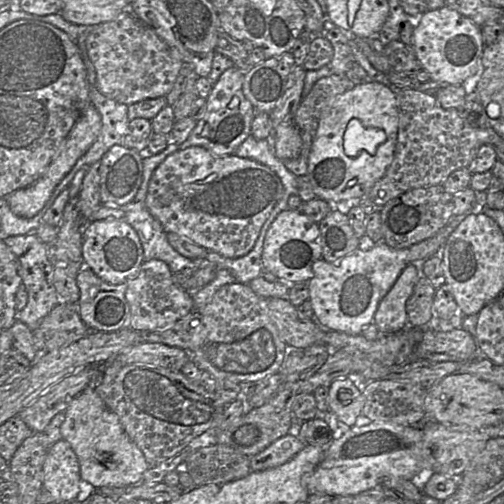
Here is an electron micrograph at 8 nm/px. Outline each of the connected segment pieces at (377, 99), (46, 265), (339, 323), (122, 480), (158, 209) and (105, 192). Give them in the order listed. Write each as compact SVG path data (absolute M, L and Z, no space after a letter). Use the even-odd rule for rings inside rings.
M378 82L354 84L352 88L341 94L333 103L328 114L323 117L315 132L308 157L307 175L317 198L330 204L344 203L351 199L367 196L373 185L381 179L394 158L399 128L398 98L388 87ZM351 119L358 119L362 125L360 147L367 147L372 154L361 151L356 157L349 157L344 152L343 136Z
M34 233L10 236L3 241L17 259L18 273L28 294L27 304L21 311L16 311L15 320L34 331L40 326L43 318L60 302L53 283L54 267L48 260L49 245L40 241Z
M470 213L461 214L461 216L456 217L453 215L450 220L447 222L447 224L442 227L434 236L421 241L417 244L414 244L408 248L403 249L394 249L389 246L387 246L384 242L376 243L372 248L369 250L361 250L357 248L354 252L346 255L345 257L341 258L338 262L335 263L329 263L326 262L323 259L319 259L313 263L312 270L313 270L313 277L308 281L308 287L309 287L309 301L311 302L312 309L315 315L315 318L317 320L317 324L319 326L323 326L326 329L330 331L336 331L336 332L343 332L349 335L359 335L362 333L362 330L367 325L371 324L373 322L374 314L377 310L377 307L382 300L382 298L387 294L387 292L391 289L397 278L399 277L400 273L403 271L403 269L413 263L413 262L423 262L425 259L433 256L443 245L445 244L447 238L449 235L456 229L456 227L464 220L464 218L469 215Z
M87 387L71 401L64 414L60 432L78 458L82 481L96 489L141 483L144 472L150 468L146 458L125 432L118 416L108 409L95 389Z
M200 146L179 149L154 170L146 207L166 233L188 238L226 258L246 255L270 212L282 198L282 182L268 166L234 154L215 155Z
M123 145L112 146L99 161L102 204L121 207L133 200L142 182L143 154Z

